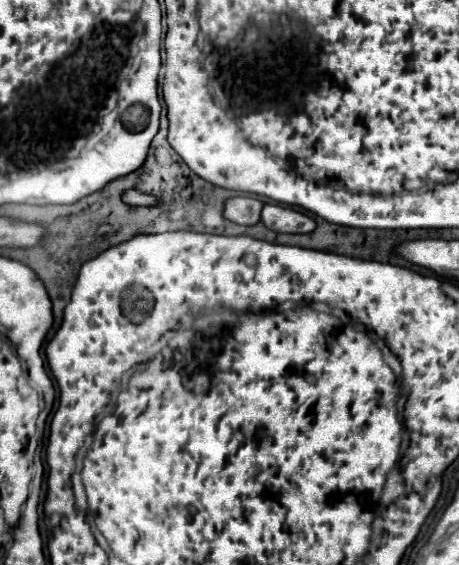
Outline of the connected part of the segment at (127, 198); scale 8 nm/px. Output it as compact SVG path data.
M136 188L125 191L122 199L126 204L131 206L151 206L158 205L158 203L160 203L160 201L158 201L158 197L143 193Z

